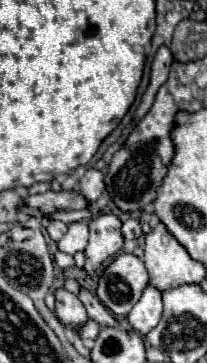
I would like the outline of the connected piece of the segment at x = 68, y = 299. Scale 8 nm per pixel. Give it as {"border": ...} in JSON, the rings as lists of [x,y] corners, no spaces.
{"border":[[[58,289],[56,293],[56,307],[54,307],[54,313],[56,317],[70,329],[76,329],[80,325],[84,325],[88,321],[88,315],[86,315],[86,309],[84,305],[80,303],[80,299],[72,293],[68,293],[66,289]]]}

